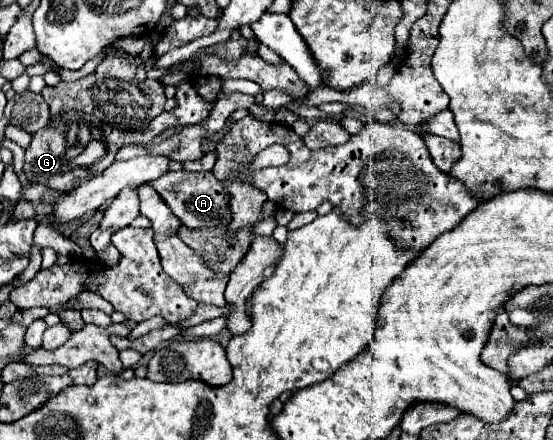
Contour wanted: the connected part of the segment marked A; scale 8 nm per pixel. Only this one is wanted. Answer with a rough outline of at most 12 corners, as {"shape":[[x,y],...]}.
{"shape":[[170,171],[152,181],[188,229],[232,219],[212,173]]}

